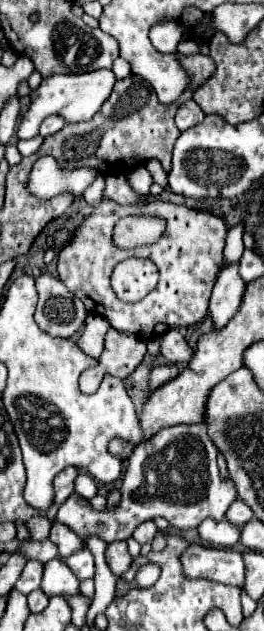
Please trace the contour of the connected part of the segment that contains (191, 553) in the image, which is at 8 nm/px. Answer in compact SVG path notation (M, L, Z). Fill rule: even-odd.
M190 545L182 553L182 567L188 577L204 577L238 587L244 585L244 559L242 553L236 549L212 549L202 545Z

